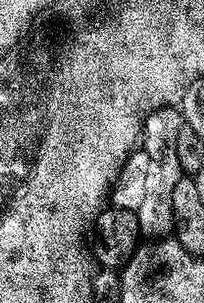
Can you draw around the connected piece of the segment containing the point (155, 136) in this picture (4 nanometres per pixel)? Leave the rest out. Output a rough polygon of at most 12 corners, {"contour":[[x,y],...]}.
{"contour":[[179,108],[144,120],[146,195],[136,209],[140,232],[173,232],[174,183],[182,176],[176,140]]}

